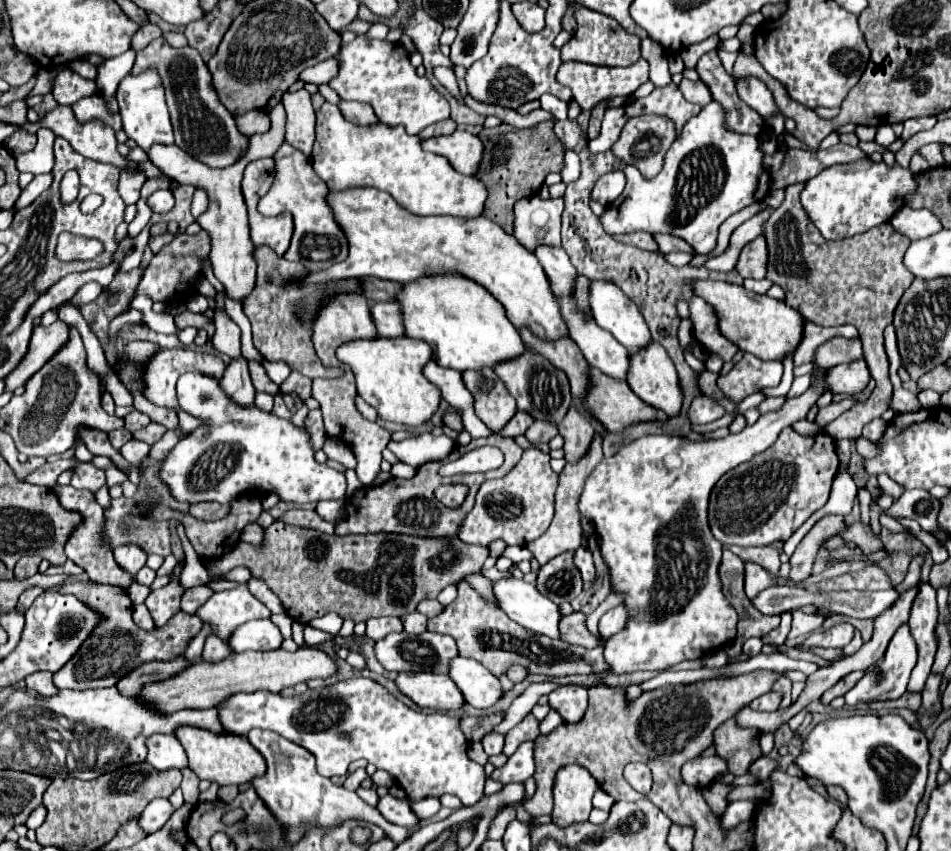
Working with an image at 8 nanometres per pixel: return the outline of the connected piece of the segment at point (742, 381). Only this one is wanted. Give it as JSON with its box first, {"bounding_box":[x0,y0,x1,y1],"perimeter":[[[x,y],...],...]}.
{"bounding_box":[716,354,782,404],"perimeter":[[[744,354],[728,374],[718,376],[716,384],[734,404],[764,388],[774,388],[782,380],[782,362],[764,362],[754,354]]]}

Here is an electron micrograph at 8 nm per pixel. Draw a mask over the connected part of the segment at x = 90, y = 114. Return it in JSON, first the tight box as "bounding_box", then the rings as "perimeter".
{"bounding_box":[72,92,122,132],"perimeter":[[[96,92],[94,96],[82,98],[72,106],[76,120],[78,122],[90,122],[90,120],[100,120],[104,124],[110,124],[110,128],[114,128],[116,132],[120,132],[122,122],[120,122],[120,114],[112,112],[106,98],[102,96],[102,92]]]}

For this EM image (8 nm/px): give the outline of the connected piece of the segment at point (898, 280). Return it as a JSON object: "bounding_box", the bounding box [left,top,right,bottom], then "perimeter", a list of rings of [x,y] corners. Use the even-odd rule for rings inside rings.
{"bounding_box":[764,184,914,440],"perimeter":[[[792,184],[786,188],[784,202],[772,210],[772,216],[766,222],[764,234],[768,242],[768,274],[766,278],[778,286],[782,286],[786,294],[786,304],[796,308],[806,320],[818,326],[840,326],[854,324],[860,332],[860,340],[864,344],[866,364],[870,368],[872,378],[876,380],[876,388],[872,396],[862,404],[846,410],[834,421],[825,426],[836,440],[842,438],[858,438],[862,428],[882,416],[892,402],[892,384],[888,378],[888,358],[884,352],[882,332],[888,324],[892,324],[892,314],[902,298],[902,292],[912,284],[914,276],[904,268],[902,258],[910,240],[894,232],[890,224],[880,224],[870,232],[858,234],[854,238],[844,238],[836,242],[824,240],[818,228],[814,228],[812,220],[806,216],[806,210],[800,204],[800,192],[804,184]],[[858,290],[870,290],[872,298],[866,302],[852,302]]]}

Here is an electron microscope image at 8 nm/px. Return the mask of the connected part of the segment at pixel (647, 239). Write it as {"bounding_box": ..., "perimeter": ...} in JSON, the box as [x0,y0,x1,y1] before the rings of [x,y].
{"bounding_box":[614,232,658,252],"perimeter":[[[634,232],[634,234],[620,234],[620,236],[614,236],[618,242],[626,242],[626,244],[632,244],[632,246],[638,246],[638,248],[644,248],[644,250],[654,250],[658,252],[658,244],[656,240],[652,240],[654,236],[648,234],[648,232]]]}

